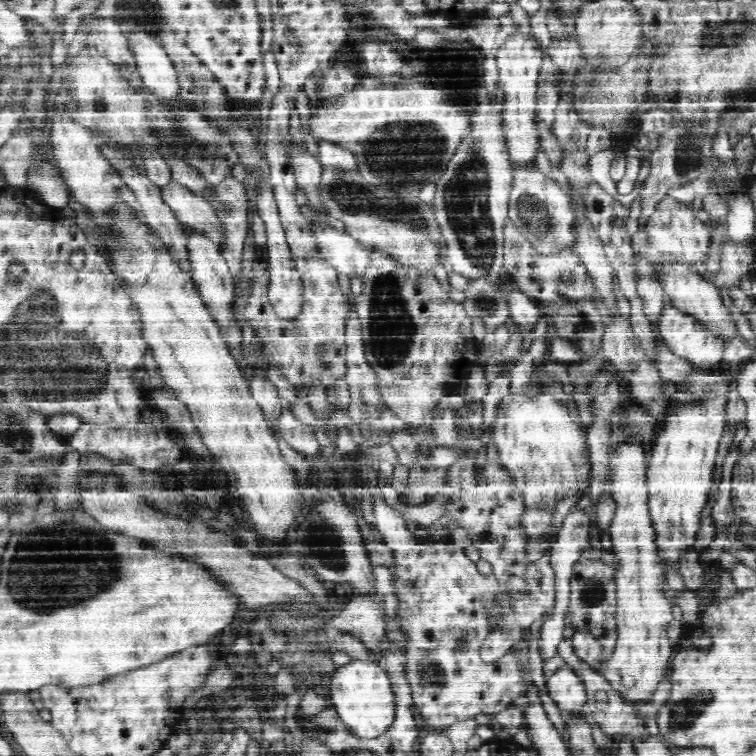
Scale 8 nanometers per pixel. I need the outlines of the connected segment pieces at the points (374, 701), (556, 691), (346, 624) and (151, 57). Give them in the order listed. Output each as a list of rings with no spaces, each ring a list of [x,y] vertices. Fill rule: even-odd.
[[[351,660],[337,668],[329,686],[332,705],[342,722],[354,735],[362,739],[375,739],[386,734],[394,725],[397,716],[397,698],[393,687],[393,678],[389,670],[379,662]]]
[[[562,665],[554,676],[546,678],[547,689],[552,699],[562,711],[580,712],[586,705],[586,695],[582,679],[568,666]]]
[[[372,588],[368,592],[360,592],[360,594],[353,594],[348,600],[348,603],[337,614],[334,615],[329,621],[331,628],[337,628],[341,632],[350,632],[358,636],[361,641],[367,644],[367,647],[374,650],[376,654],[383,654],[378,642],[385,636],[385,595],[379,588]]]
[[[138,32],[140,44],[134,49],[136,60],[140,66],[140,76],[144,78],[144,82],[158,94],[162,96],[172,96],[178,92],[178,84],[176,84],[176,70],[172,66],[172,62],[168,60],[166,52],[162,50],[162,46],[158,46],[150,36]]]

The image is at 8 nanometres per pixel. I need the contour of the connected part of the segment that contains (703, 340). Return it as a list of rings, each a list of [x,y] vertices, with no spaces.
[[[666,305],[659,322],[659,342],[662,343],[672,354],[685,358],[698,368],[710,370],[710,366],[716,366],[723,362],[724,348],[721,342],[702,327],[691,316],[684,314],[672,305]]]

